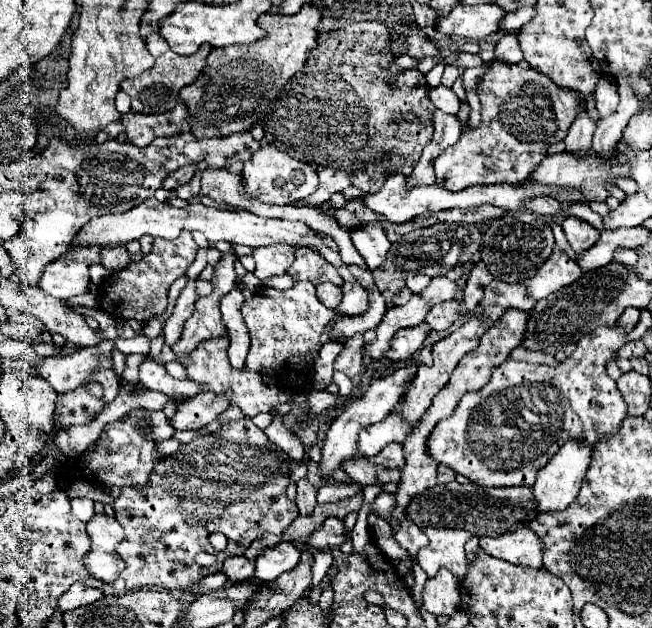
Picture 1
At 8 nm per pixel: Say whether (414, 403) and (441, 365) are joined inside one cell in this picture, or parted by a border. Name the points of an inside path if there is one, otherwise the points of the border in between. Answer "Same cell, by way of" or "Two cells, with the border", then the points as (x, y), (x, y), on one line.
Same cell, by way of (419, 383)

